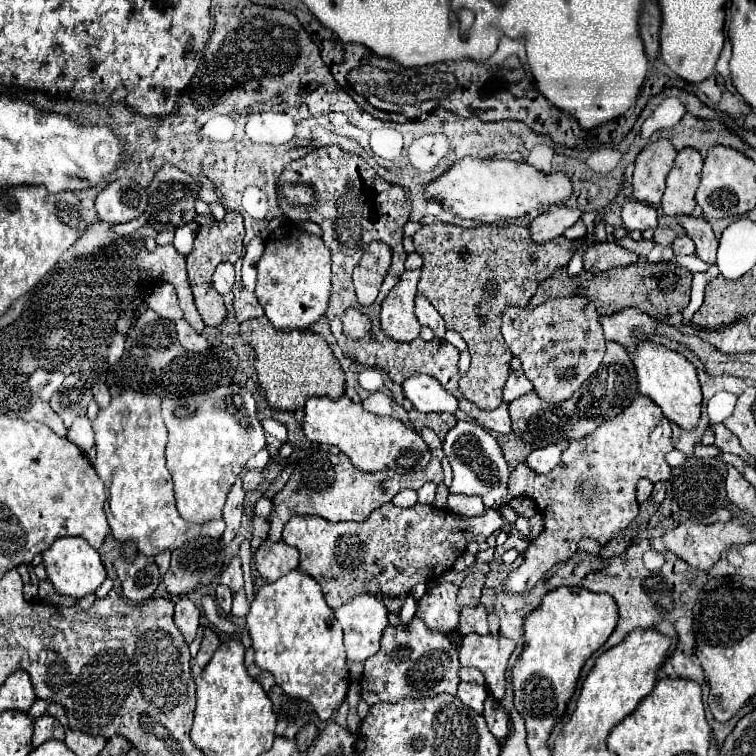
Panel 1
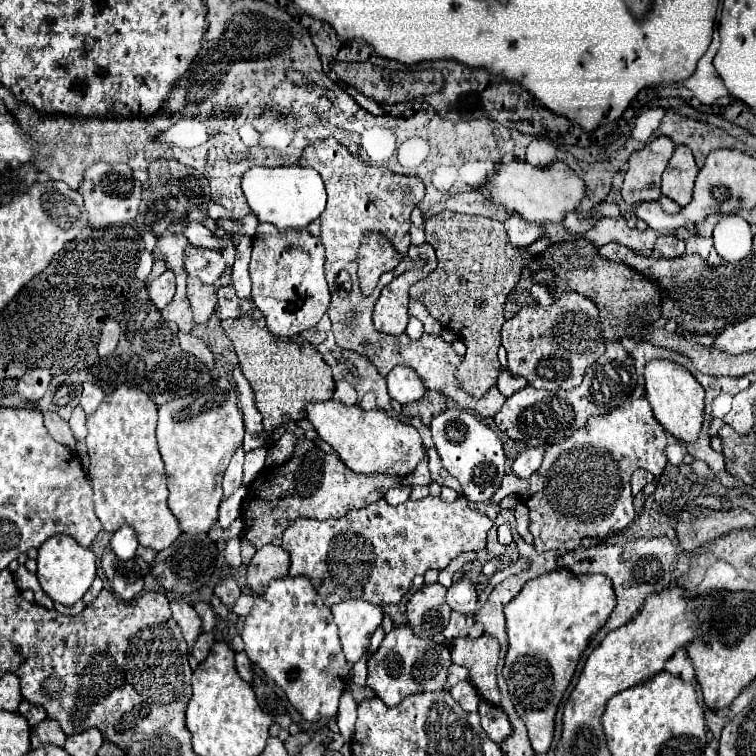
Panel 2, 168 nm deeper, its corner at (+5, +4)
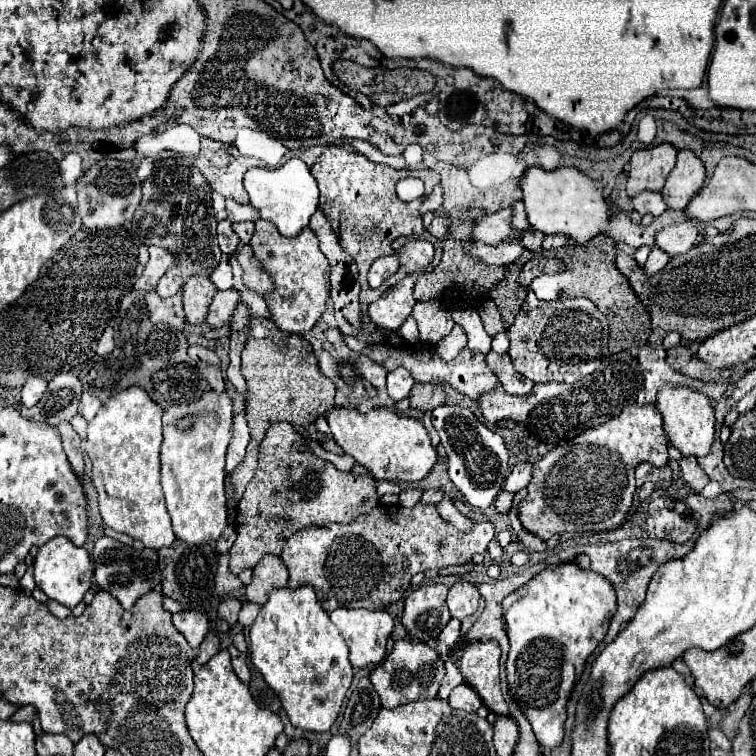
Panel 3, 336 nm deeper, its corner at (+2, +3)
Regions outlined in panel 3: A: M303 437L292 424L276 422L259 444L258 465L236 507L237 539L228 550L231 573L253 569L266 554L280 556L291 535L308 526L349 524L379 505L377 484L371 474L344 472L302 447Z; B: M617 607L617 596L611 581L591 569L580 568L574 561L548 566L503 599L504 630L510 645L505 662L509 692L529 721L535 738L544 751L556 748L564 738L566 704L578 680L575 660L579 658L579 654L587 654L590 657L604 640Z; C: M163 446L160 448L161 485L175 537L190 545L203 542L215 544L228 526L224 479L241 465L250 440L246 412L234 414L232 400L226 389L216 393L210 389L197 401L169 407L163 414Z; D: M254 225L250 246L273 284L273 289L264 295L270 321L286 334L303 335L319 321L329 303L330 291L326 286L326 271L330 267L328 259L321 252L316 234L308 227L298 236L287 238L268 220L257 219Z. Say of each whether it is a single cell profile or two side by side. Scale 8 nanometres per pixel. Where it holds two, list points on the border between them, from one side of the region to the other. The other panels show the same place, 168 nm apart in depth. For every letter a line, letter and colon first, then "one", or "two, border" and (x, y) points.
A: one
B: one
C: two, border (234, 414), (232, 437), (225, 454), (224, 469), (226, 474)
D: one

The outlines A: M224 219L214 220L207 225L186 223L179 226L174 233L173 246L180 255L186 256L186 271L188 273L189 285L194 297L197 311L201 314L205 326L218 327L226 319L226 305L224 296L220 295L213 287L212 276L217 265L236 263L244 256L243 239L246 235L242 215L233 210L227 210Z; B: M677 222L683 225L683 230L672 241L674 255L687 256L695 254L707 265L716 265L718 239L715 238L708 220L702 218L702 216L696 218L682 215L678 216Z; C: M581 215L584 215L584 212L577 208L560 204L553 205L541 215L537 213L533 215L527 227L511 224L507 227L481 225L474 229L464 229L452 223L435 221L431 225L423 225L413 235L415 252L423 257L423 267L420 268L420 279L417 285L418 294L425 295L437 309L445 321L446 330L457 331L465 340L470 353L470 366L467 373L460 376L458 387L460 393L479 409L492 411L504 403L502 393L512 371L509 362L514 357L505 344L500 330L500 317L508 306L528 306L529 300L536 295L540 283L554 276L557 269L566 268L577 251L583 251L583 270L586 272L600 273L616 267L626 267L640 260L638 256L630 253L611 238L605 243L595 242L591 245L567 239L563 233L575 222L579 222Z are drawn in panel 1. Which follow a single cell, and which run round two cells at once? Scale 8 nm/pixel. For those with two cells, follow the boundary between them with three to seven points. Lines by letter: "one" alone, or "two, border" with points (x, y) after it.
A: two, border (198, 226), (191, 248), (185, 255)
B: two, border (682, 233), (685, 233), (694, 243), (695, 253)
C: two, border (528, 226), (530, 236), (535, 241), (543, 242), (560, 234), (562, 235)

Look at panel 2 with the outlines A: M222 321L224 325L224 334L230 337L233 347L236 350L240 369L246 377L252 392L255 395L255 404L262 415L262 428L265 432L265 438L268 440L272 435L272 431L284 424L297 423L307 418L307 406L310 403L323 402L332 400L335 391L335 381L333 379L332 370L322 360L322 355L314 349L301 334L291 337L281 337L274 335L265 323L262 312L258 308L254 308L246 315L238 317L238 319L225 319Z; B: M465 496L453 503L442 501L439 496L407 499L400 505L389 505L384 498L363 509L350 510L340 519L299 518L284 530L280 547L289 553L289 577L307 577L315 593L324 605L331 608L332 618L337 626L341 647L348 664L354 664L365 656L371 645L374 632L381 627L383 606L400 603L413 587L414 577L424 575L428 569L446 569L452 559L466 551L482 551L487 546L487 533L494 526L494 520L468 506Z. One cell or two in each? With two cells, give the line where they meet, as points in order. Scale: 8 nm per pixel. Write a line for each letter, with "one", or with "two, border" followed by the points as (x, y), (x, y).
A: one
B: two, border (382, 606), (357, 597), (342, 600), (330, 607)

